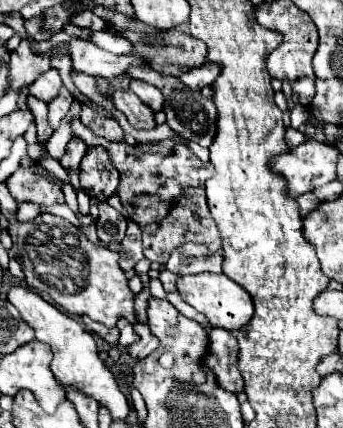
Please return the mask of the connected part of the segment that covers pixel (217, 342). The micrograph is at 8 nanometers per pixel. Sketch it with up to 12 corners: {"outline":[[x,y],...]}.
{"outline":[[213,327],[203,365],[231,393],[243,391],[235,335]]}

